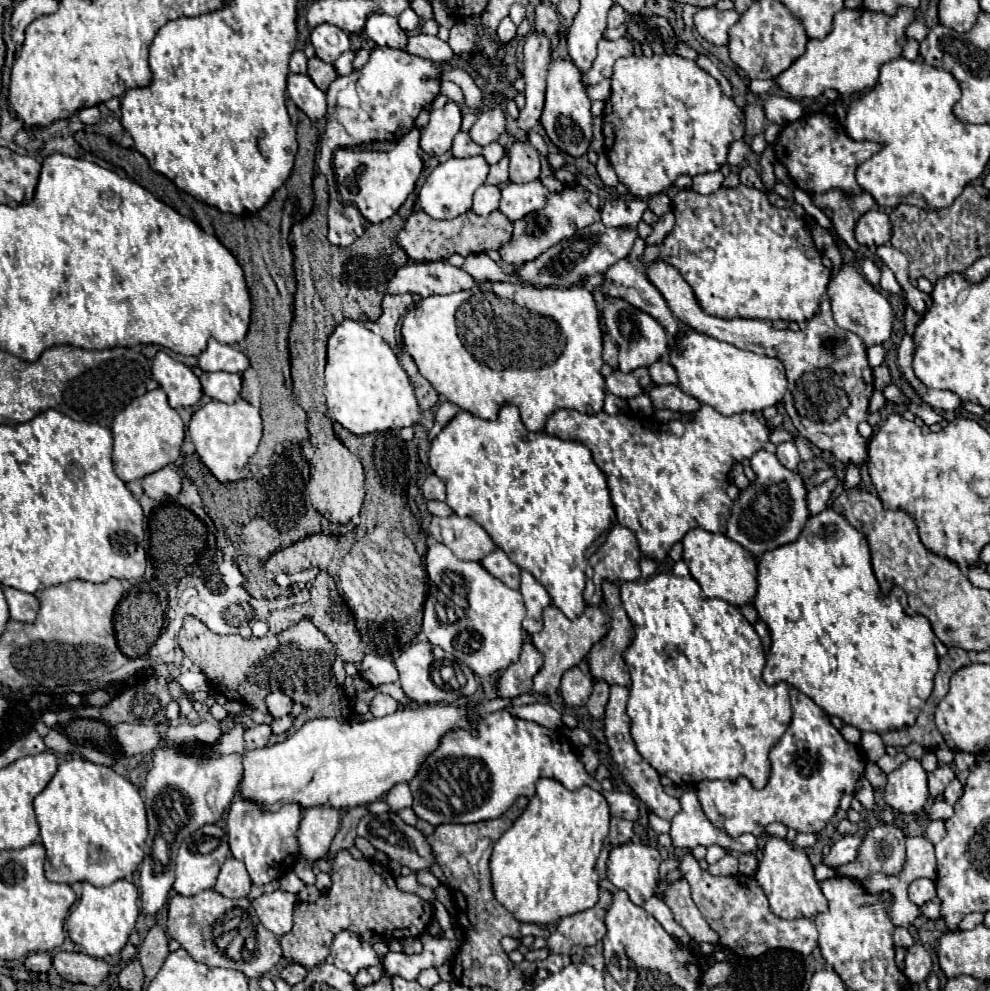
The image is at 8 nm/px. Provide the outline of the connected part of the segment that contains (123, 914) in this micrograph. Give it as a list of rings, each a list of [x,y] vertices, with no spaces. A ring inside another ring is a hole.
[[[118,880],[104,888],[96,888],[84,882],[84,892],[72,906],[70,916],[66,918],[66,930],[70,940],[82,946],[84,954],[92,958],[106,958],[118,954],[126,946],[138,914],[138,892],[128,880]]]

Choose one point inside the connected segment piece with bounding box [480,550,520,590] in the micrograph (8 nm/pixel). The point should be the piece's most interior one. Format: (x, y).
(498, 564)

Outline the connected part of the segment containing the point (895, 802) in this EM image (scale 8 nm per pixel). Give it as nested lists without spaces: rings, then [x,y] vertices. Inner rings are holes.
[[[906,760],[894,772],[888,774],[888,782],[884,788],[884,800],[890,808],[900,810],[904,814],[916,814],[928,802],[928,782],[926,770],[920,760]]]

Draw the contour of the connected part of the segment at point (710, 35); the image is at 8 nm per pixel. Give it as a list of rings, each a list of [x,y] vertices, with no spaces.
[[[702,8],[694,14],[694,26],[704,40],[720,46],[728,44],[728,30],[738,18],[740,14],[736,10],[720,12],[716,8]]]

